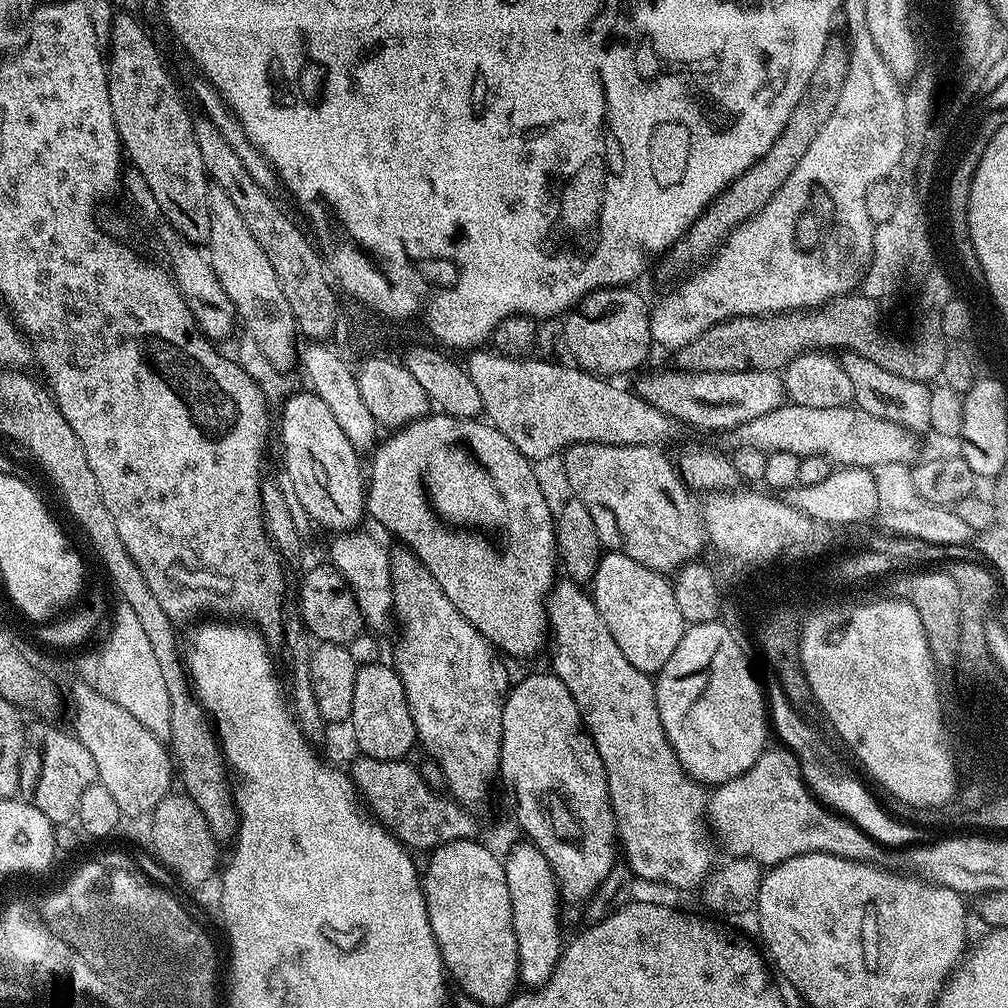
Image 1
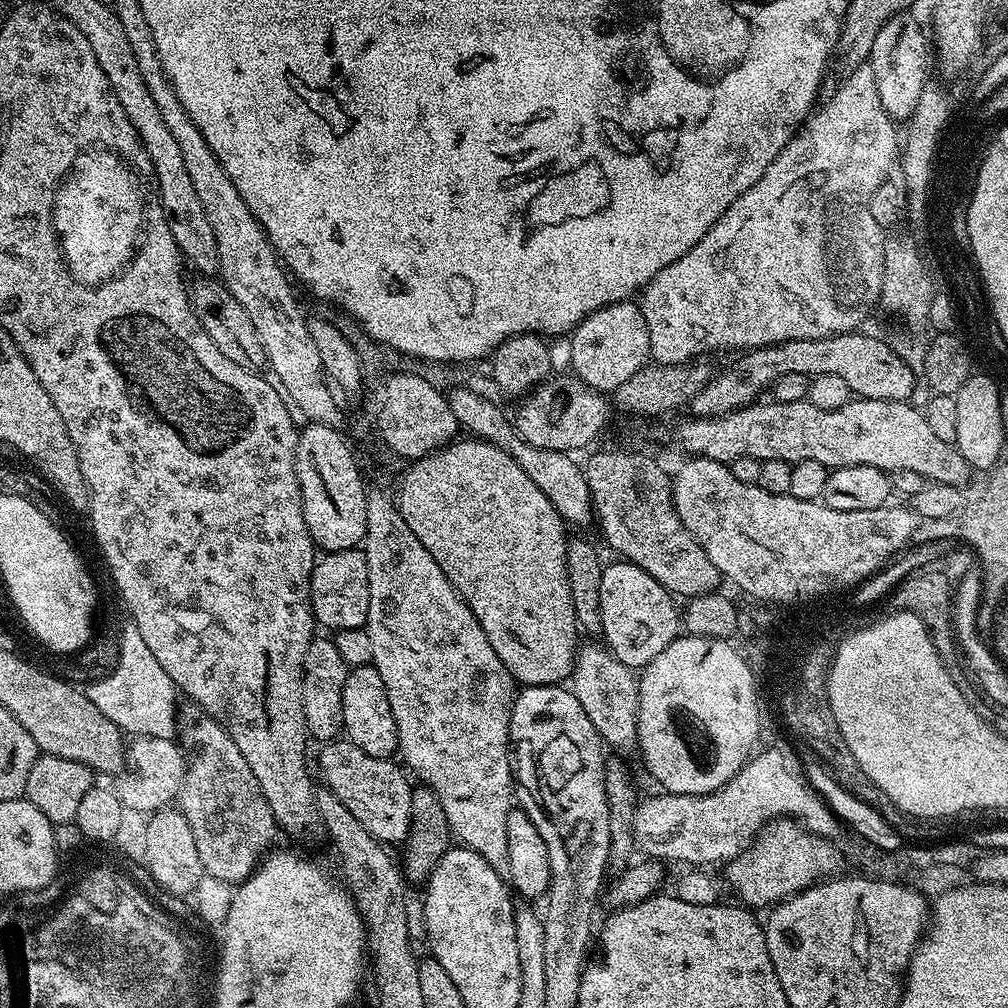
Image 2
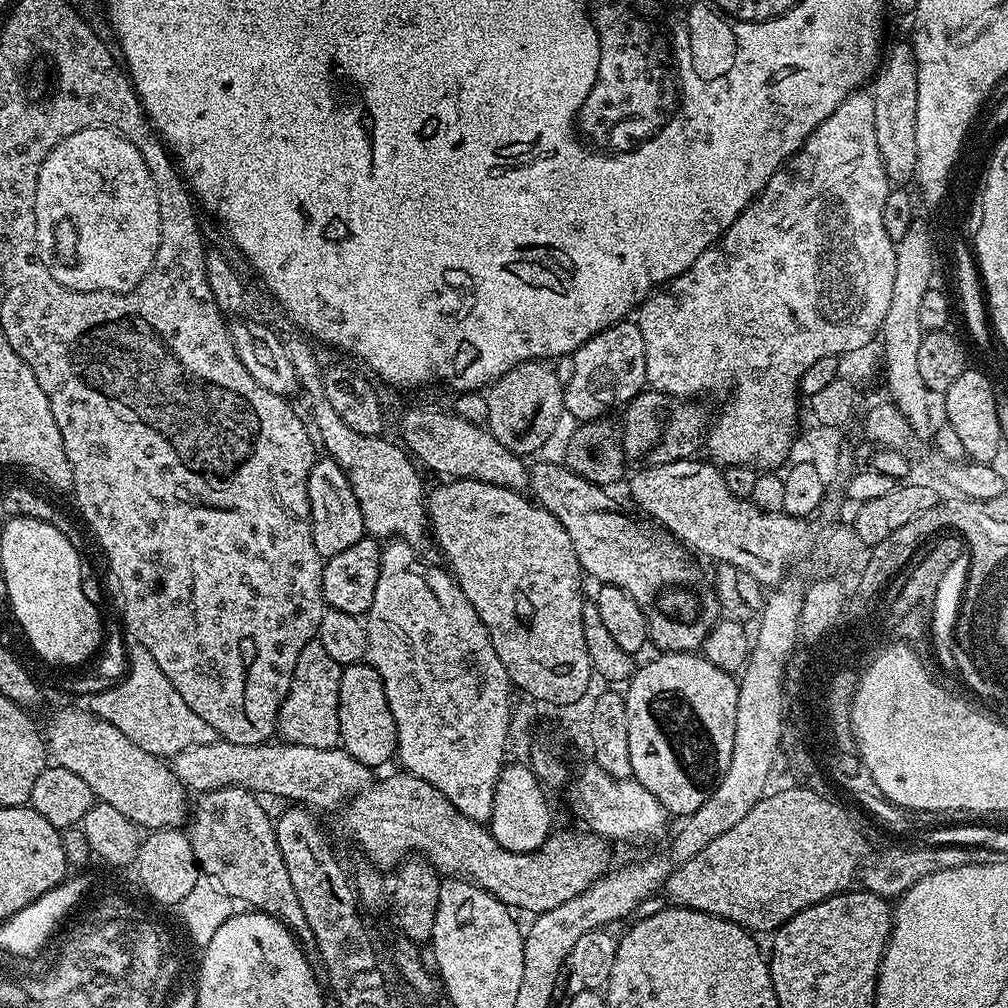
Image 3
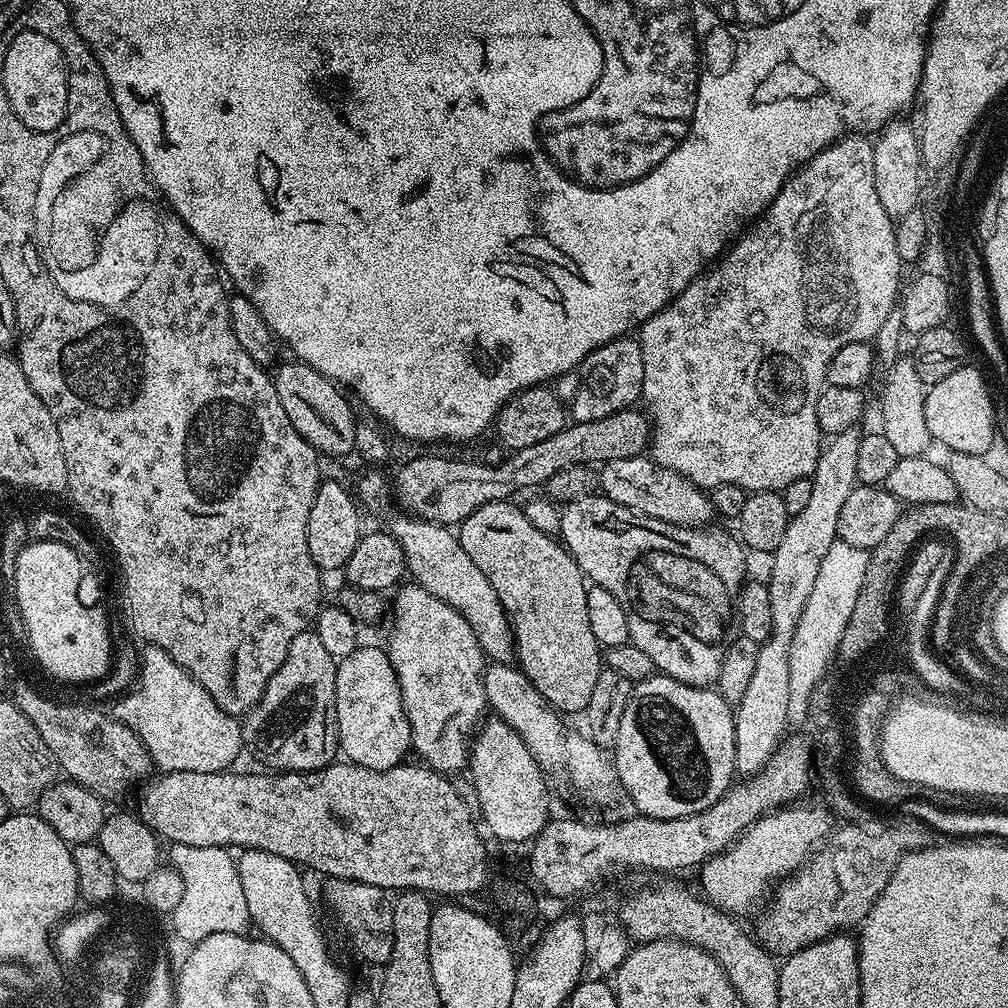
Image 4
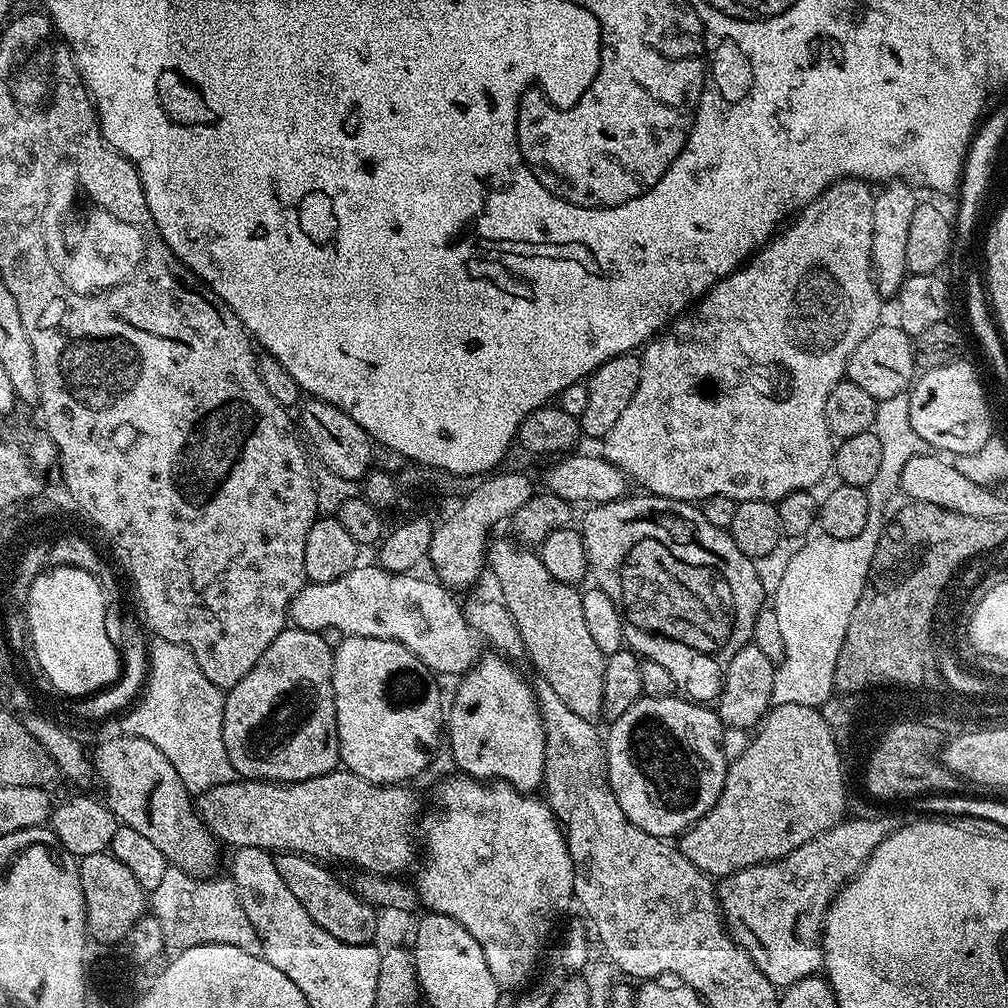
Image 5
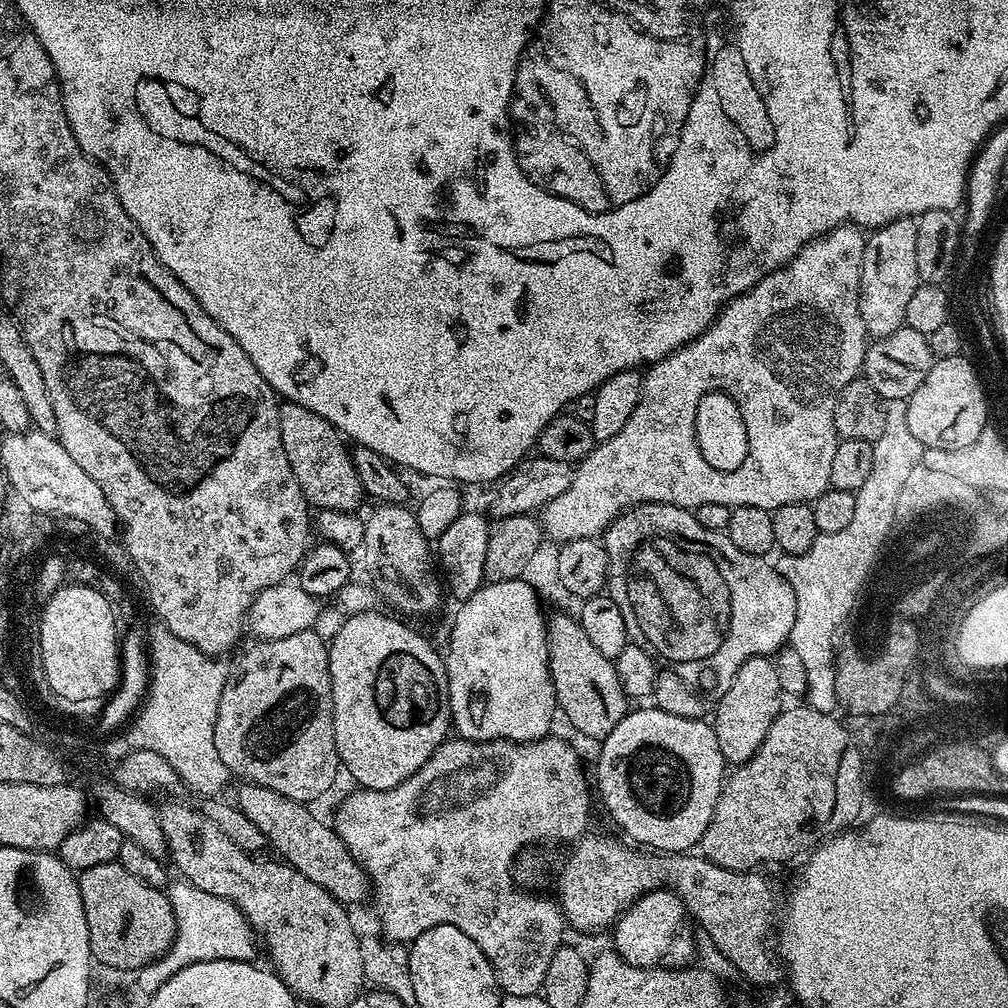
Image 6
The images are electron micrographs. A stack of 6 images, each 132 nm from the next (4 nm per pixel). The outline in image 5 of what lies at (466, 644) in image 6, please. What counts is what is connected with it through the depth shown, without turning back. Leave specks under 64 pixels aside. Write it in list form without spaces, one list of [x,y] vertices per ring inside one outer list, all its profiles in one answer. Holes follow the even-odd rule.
[[[488,654],[492,656],[481,655],[477,659],[474,667],[465,672],[460,684],[456,688],[456,693],[452,696],[452,705],[447,705],[446,708],[446,744],[452,747],[452,760],[457,764],[459,771],[468,776],[473,776],[475,780],[483,780],[485,782],[503,782],[509,784],[511,788],[517,788],[519,792],[527,792],[529,794],[535,793],[537,789],[543,785],[544,782],[544,759],[546,758],[546,734],[544,733],[544,727],[542,726],[542,718],[540,717],[540,711],[538,710],[538,702],[536,701],[536,695],[532,692],[532,685],[526,679],[522,673],[516,669],[517,665],[513,661],[499,655]]]

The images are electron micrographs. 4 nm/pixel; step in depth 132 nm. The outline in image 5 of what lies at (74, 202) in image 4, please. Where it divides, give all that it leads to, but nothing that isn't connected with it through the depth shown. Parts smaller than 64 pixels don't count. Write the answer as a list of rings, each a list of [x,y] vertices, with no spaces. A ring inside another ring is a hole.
[[[100,129],[95,138],[89,137],[78,149],[70,150],[66,160],[69,165],[75,166],[77,173],[83,178],[81,191],[96,204],[95,207],[130,225],[144,228],[152,224],[152,215],[145,205],[145,194],[135,166],[106,143]]]

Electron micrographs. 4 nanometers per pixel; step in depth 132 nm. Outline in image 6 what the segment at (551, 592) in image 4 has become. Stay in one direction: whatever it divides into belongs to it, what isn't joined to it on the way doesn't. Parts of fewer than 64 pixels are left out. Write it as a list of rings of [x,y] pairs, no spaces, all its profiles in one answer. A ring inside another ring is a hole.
[[[560,612],[557,616],[549,615],[547,621],[548,665],[559,711],[582,735],[603,741],[630,711],[630,698],[624,693],[615,663],[590,642],[575,615]]]

